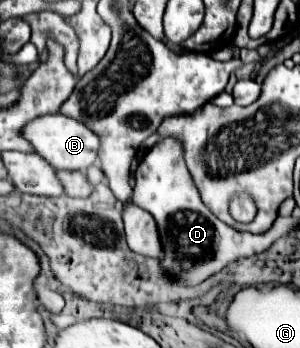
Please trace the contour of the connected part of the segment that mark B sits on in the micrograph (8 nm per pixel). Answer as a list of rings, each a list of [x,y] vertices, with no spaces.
[[[62,113],[34,119],[32,123],[28,123],[28,127],[24,127],[24,137],[36,147],[36,153],[48,159],[48,163],[52,163],[52,167],[56,169],[86,171],[90,165],[98,161],[100,137],[90,127],[86,127],[82,121],[66,117]]]

